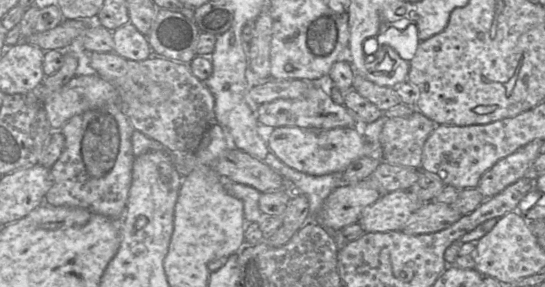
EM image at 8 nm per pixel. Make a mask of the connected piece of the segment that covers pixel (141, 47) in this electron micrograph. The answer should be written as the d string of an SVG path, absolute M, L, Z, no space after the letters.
M128 22L113 32L114 48L117 55L133 61L143 61L153 55L147 37Z

